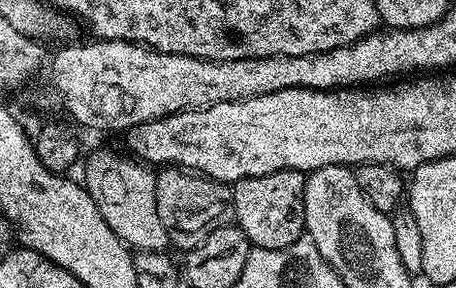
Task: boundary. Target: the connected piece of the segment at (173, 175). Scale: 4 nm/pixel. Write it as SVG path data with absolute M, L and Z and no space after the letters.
M164 166L156 174L157 217L167 227L167 238L182 249L190 249L200 243L211 231L230 224L233 219L232 188L215 179L208 179L182 167Z

